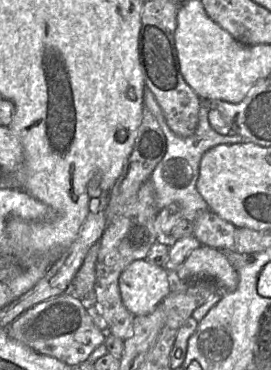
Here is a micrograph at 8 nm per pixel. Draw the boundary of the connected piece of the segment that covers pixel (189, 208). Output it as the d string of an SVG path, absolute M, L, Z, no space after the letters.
M144 83L144 106L152 113L157 120L165 138L166 152L161 161L155 167L150 180L154 187L155 205L159 211L171 203L179 203L183 210L183 218L193 221L202 211L209 209L209 206L202 195L197 190L197 180L199 177L200 161L203 154L210 148L219 144L239 144L251 142L239 134L221 135L210 125L208 112L210 108L201 106L199 109L199 121L194 134L190 137L180 137L175 134L163 115L154 95Z

